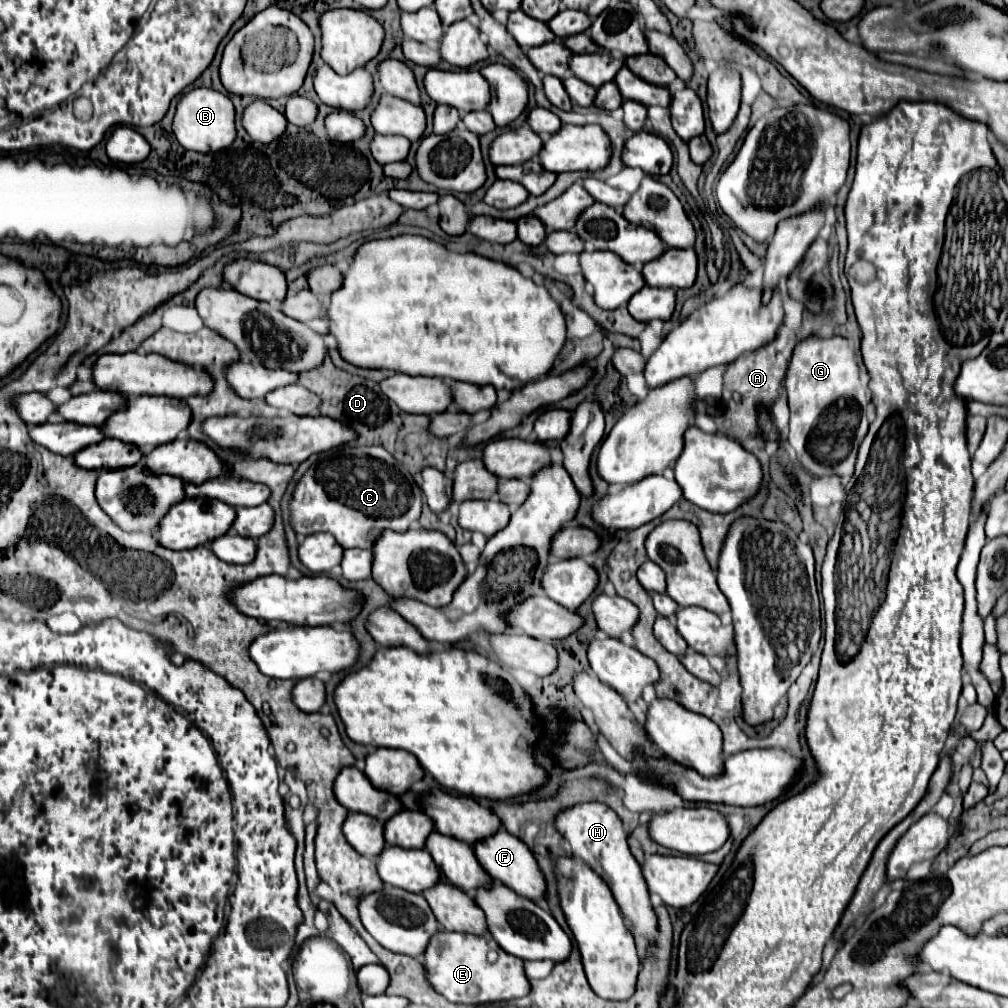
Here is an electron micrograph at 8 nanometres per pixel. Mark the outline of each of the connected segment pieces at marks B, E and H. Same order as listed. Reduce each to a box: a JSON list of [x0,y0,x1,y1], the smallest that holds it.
[[173,88,237,154],[425,932,531,1004],[555,802,657,948]]

